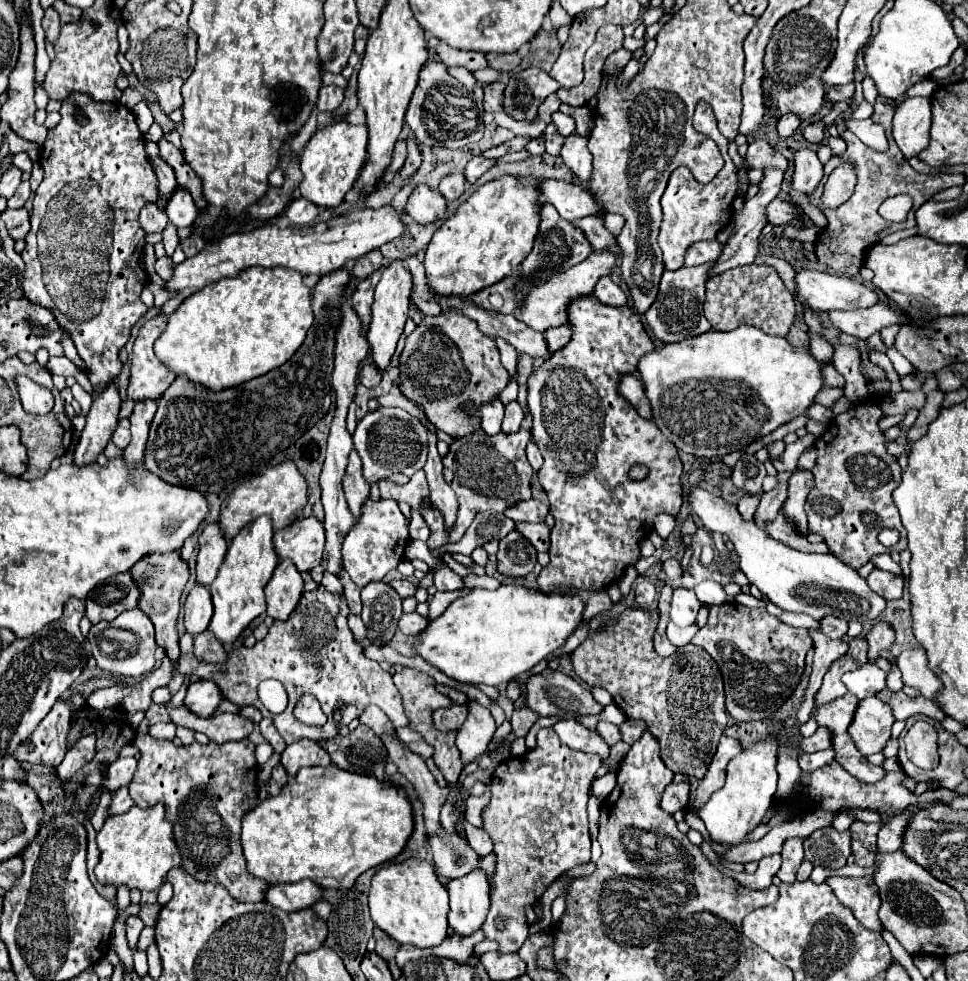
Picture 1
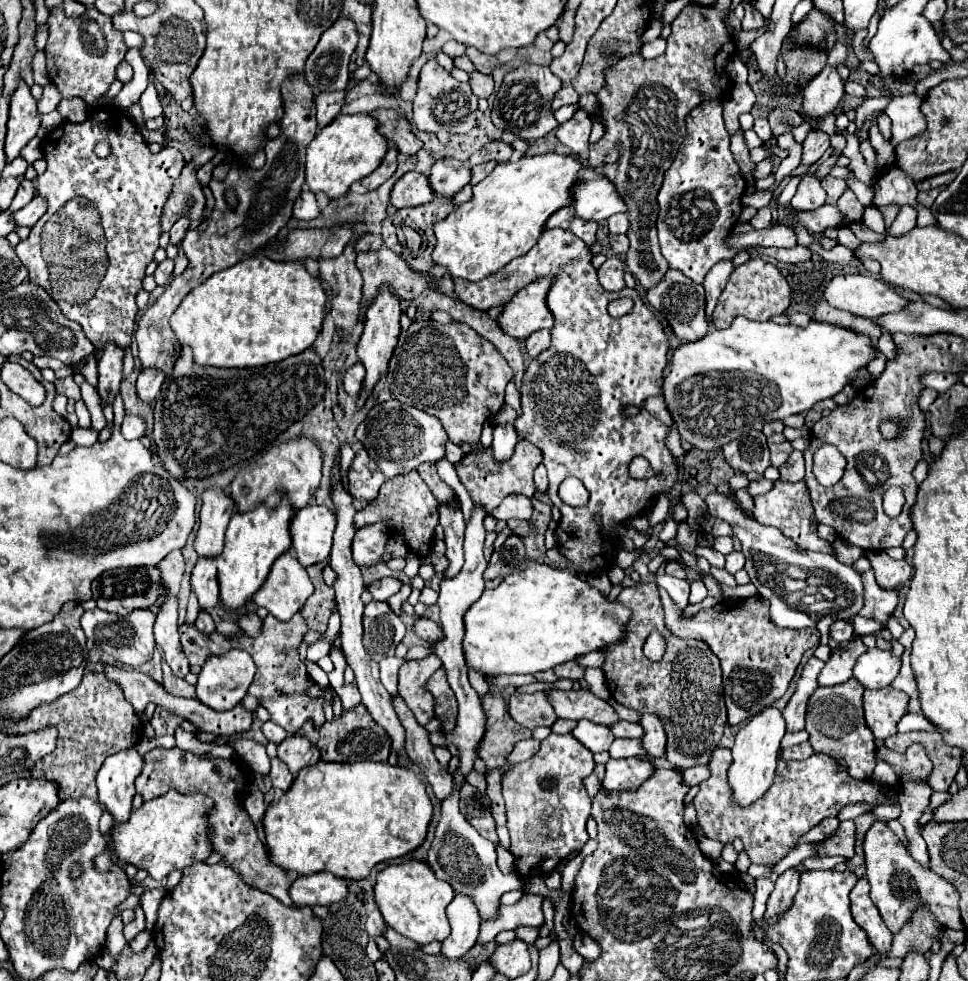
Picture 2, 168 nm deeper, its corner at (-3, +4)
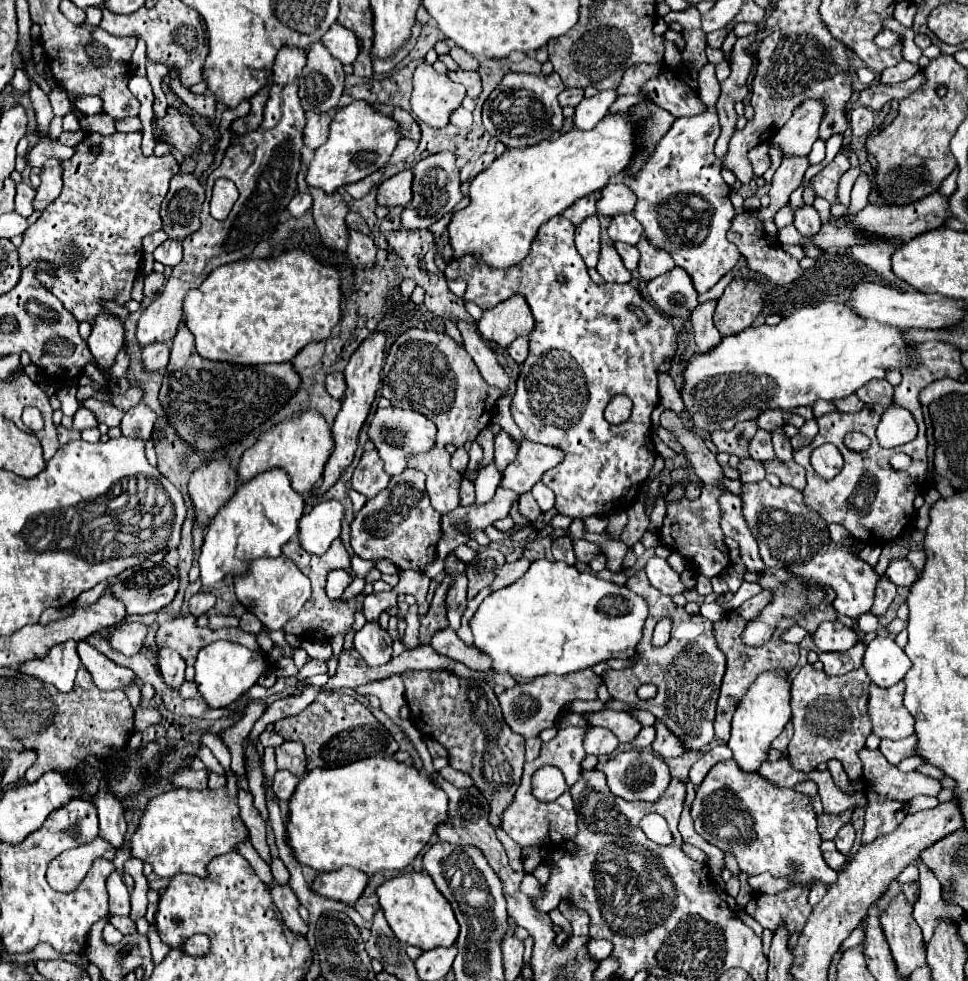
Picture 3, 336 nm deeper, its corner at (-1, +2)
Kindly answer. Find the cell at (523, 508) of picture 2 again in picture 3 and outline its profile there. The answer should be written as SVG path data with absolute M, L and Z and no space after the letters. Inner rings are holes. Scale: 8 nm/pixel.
M497 487L497 495L485 505L467 505L467 507L457 507L441 517L441 529L443 537L437 545L437 553L441 559L447 557L455 547L463 545L469 539L469 533L475 529L485 529L493 525L493 521L503 519L509 515L509 509L513 501L519 499L519 495L511 489Z

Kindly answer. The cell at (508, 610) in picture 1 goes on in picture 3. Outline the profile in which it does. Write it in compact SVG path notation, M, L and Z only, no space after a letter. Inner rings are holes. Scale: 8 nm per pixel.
M537 559L513 585L485 597L469 625L475 647L493 659L495 671L533 679L549 673L567 675L609 659L633 657L647 613L645 599L625 585L581 573L565 561Z

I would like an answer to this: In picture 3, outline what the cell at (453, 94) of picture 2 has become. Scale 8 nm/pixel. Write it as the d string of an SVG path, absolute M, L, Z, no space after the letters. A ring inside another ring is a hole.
M421 63L415 69L411 107L417 121L437 129L445 127L463 97L465 87L453 83L447 75L437 73L429 63Z

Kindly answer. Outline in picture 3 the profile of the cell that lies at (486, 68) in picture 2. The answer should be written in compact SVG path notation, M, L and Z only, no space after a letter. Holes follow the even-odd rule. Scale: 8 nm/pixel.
M453 45L453 47L451 47L449 55L453 57L453 61L455 61L461 69L473 69L473 71L477 71L477 69L479 69L477 59L473 59L467 51L463 51L463 49L461 49L461 47L457 47L457 45Z

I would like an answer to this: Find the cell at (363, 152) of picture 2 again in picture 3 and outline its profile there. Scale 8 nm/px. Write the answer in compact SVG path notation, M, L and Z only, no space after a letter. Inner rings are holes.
M353 101L351 105L341 107L335 113L327 143L315 151L309 163L307 183L311 187L321 187L325 193L333 193L343 185L355 183L379 171L389 161L399 139L399 125L391 115L377 111L373 105L365 101Z

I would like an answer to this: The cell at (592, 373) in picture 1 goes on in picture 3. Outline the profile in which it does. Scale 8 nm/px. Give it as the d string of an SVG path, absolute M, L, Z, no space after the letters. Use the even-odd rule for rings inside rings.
M555 215L539 227L531 251L521 263L501 271L485 267L485 263L477 263L477 259L467 255L449 261L445 277L465 279L467 291L463 299L479 305L481 309L491 309L513 295L523 295L533 311L535 327L529 333L529 357L521 365L511 413L525 439L561 447L565 453L563 463L543 475L543 483L555 493L555 509L569 517L589 517L611 515L631 507L655 461L655 447L651 441L651 411L659 403L657 367L671 359L677 349L677 333L673 323L663 317L651 303L647 303L629 283L593 283L583 257L575 249L575 227L563 215ZM557 273L565 273L567 283L559 283ZM631 305L647 313L647 325L643 325L637 315L631 313ZM619 393L633 401L633 409L625 423L611 425L605 421L603 411L609 399Z

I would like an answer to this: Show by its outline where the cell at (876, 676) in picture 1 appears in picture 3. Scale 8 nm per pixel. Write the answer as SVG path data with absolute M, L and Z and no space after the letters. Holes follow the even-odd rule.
M875 637L865 651L863 667L873 683L879 687L891 687L899 683L911 669L909 657L891 637Z

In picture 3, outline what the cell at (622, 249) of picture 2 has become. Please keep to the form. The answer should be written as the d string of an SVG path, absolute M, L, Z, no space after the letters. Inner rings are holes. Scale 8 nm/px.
M615 243L615 249L617 253L621 255L623 259L623 265L629 269L629 271L635 271L637 269L637 263L639 263L639 251L635 247L629 247L627 243Z

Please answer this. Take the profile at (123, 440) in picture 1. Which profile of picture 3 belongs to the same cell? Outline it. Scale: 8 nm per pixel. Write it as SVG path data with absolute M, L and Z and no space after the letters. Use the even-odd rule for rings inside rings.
M139 403L139 405L131 407L125 413L125 417L121 421L121 431L127 437L135 437L135 439L147 441L151 437L151 433L153 433L155 419L157 419L155 411L151 407L147 407L147 405Z

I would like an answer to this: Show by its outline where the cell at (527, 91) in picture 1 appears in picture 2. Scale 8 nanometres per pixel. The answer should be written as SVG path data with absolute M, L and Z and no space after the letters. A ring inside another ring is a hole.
M525 63L505 75L503 85L499 87L491 105L491 119L497 127L515 133L523 141L535 141L539 137L545 137L559 125L551 111L551 99L561 87L563 83L551 73L549 67Z

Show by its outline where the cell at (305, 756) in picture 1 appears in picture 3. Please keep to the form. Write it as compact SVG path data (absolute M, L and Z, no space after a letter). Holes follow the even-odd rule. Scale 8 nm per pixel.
M285 741L275 749L277 755L277 769L287 769L297 777L305 775L305 753L301 743Z

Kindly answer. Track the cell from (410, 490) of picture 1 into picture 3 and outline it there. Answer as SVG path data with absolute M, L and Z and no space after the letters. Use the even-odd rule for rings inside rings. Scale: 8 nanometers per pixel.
M405 469L403 473L391 477L389 485L373 499L369 499L359 513L355 513L355 519L351 523L351 547L361 559L377 561L377 559L387 559L391 561L397 571L417 571L425 573L425 567L435 561L437 555L437 541L441 539L441 513L437 513L431 503L429 495L425 491L425 475L417 469Z

